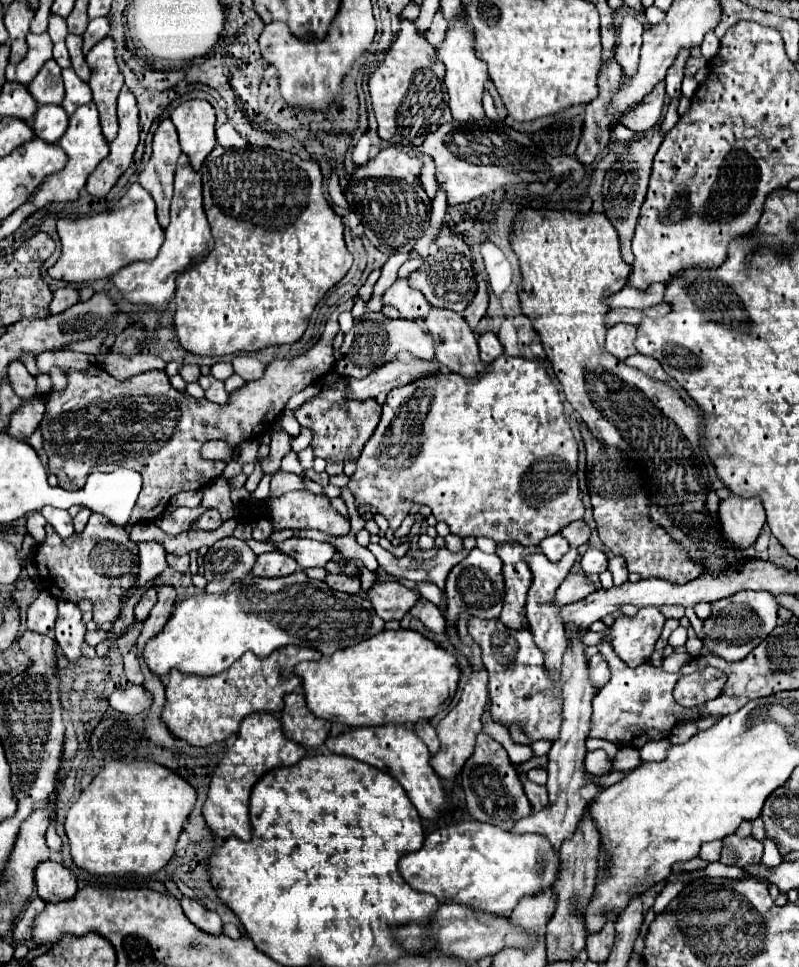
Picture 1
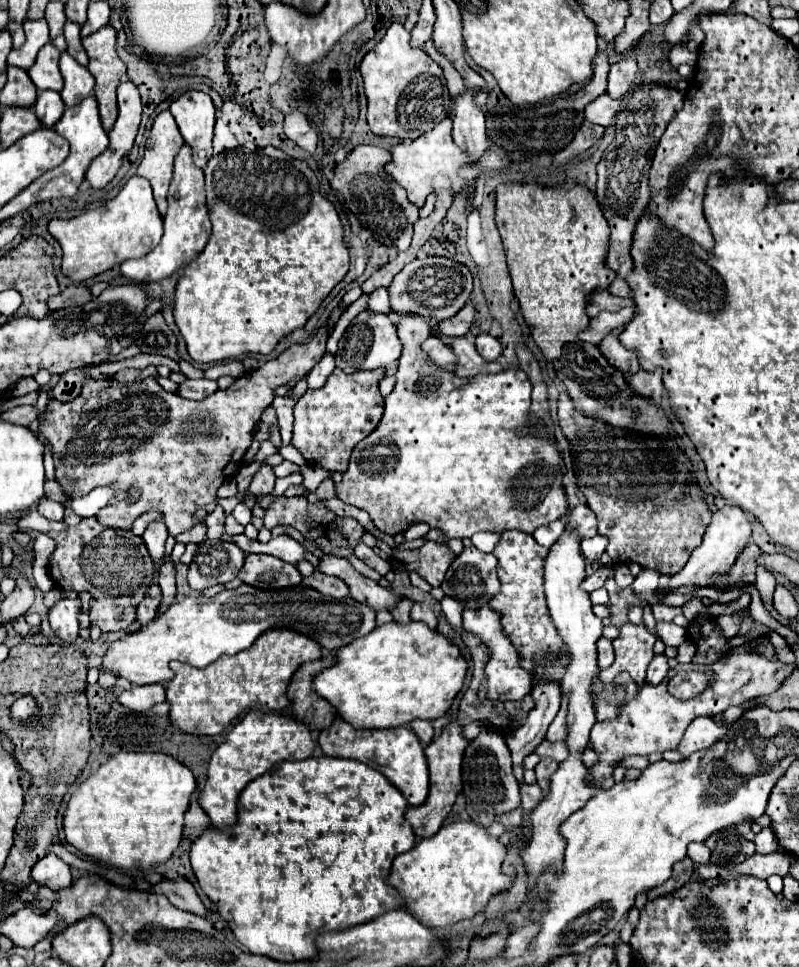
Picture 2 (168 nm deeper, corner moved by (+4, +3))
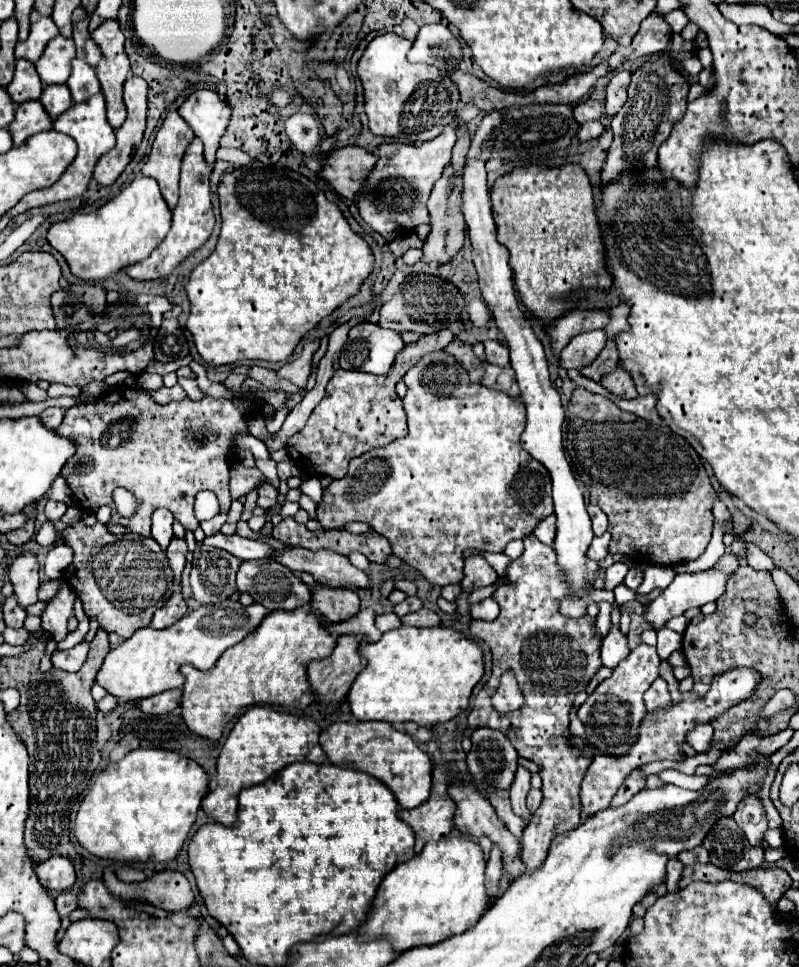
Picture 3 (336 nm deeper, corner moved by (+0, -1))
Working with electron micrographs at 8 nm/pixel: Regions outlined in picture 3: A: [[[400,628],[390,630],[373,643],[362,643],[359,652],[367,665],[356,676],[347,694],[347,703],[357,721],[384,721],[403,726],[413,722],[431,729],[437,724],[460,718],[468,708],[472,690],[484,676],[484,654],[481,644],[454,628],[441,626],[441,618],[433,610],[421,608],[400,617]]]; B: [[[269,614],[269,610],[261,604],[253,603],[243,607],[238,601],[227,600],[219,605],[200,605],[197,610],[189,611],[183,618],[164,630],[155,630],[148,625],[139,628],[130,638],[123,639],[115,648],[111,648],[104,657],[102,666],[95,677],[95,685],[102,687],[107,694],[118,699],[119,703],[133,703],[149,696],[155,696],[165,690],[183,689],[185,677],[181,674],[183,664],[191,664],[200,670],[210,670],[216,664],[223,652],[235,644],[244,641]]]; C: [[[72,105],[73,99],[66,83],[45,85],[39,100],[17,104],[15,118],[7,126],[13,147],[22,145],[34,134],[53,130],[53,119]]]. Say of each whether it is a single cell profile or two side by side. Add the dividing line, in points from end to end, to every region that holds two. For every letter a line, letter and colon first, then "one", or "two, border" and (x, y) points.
A: two, border (402, 625), (421, 626), (440, 625)
B: one
C: two, border (39, 98), (45, 111), (53, 118)

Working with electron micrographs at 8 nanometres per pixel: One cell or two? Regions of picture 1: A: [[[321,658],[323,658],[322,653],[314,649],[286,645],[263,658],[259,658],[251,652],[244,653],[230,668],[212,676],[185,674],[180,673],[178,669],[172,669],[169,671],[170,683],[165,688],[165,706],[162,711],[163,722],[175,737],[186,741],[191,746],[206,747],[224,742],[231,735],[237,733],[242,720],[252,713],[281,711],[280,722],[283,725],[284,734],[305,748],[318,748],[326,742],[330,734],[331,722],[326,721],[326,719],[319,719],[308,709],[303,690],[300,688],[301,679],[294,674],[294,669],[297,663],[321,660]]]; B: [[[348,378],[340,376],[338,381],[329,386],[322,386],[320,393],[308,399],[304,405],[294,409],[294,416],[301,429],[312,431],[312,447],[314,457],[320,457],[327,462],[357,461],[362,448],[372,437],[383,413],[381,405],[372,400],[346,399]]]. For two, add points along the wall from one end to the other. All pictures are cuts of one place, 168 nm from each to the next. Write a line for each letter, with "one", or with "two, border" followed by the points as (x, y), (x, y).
A: two, border (300, 688), (288, 692), (283, 697), (284, 706), (282, 712)
B: one

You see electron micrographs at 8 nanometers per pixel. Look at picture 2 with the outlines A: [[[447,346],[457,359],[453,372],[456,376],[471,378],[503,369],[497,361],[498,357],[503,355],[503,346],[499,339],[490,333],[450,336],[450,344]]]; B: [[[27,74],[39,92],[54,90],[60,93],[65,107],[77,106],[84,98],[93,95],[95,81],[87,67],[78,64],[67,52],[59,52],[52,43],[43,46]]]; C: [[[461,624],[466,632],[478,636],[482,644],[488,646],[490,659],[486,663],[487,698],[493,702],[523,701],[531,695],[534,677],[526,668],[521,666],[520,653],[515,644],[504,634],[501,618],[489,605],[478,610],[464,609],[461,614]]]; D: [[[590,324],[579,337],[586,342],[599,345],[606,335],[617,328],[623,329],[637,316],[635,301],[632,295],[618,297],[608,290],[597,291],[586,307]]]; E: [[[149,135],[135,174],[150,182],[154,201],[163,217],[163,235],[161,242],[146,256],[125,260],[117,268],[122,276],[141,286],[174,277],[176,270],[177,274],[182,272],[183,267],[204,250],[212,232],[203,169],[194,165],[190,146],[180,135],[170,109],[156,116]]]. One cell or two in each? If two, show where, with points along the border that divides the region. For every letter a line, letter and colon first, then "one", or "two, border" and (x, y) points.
A: two, border (475, 335), (474, 344), (476, 350), (486, 360), (496, 361)
B: two, border (61, 53), (58, 58), (58, 68), (62, 78), (60, 92)
C: one
D: two, border (634, 307), (626, 306), (615, 310), (602, 309), (591, 318)
E: two, border (185, 143), (177, 151), (172, 161), (172, 177), (165, 195), (166, 210), (164, 216)

